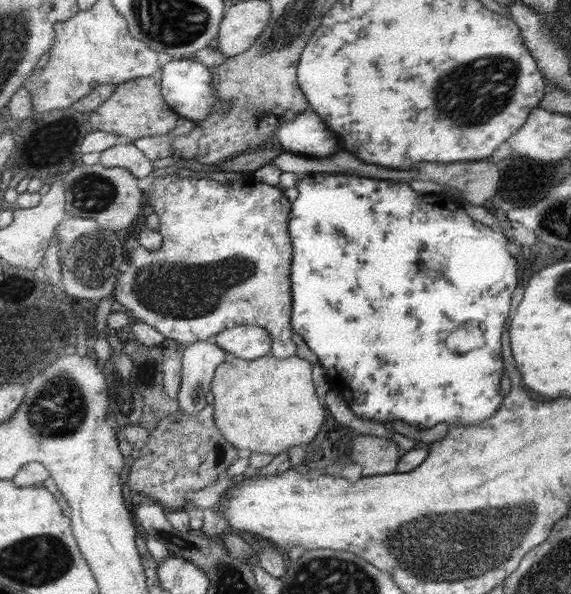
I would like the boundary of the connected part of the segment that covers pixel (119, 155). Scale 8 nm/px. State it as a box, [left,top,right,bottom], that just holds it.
[99,141,154,179]

